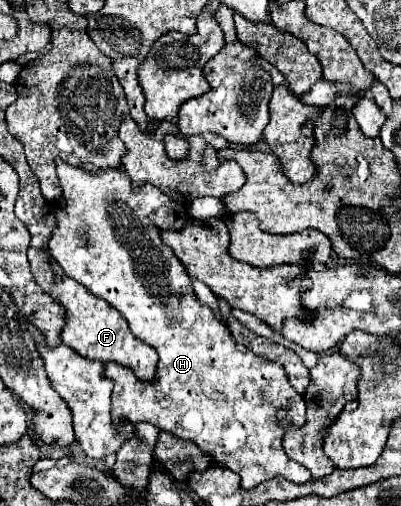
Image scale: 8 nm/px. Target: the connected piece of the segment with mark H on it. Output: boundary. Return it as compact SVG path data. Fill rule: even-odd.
M55 160L57 164L57 176L59 176L59 182L61 182L61 196L59 200L53 204L53 210L55 210L55 218L57 218L57 226L51 234L51 240L49 240L49 250L51 250L51 256L59 262L59 266L65 270L65 274L73 280L77 280L79 284L83 284L91 294L107 300L115 310L119 310L125 320L129 322L129 328L133 330L133 334L141 340L141 342L147 342L151 344L157 354L159 354L159 368L157 368L157 380L153 386L149 384L143 384L135 378L135 374L115 362L107 362L105 364L105 374L107 378L111 378L115 382L115 388L113 388L113 422L117 424L119 418L125 418L127 422L131 424L137 424L137 422L151 422L153 426L157 426L159 430L165 430L165 432L171 432L173 436L177 438L183 438L183 440L191 440L195 442L205 454L209 454L213 458L213 462L217 466L225 466L233 472L237 472L241 476L241 486L243 488L253 488L269 478L275 478L275 476L283 476L291 482L297 482L297 484L305 484L311 474L305 466L301 466L299 462L291 460L285 450L283 450L283 434L289 430L289 428L299 428L303 426L303 422L307 420L305 418L305 402L303 402L303 396L289 384L287 380L287 374L283 370L283 366L279 366L277 362L267 362L251 352L239 352L235 348L235 340L231 338L231 332L213 316L213 312L209 308L205 308L203 304L199 304L199 300L195 298L195 292L193 292L193 286L191 286L191 278L187 276L185 268L181 266L181 262L175 258L175 254L161 242L159 238L159 232L161 230L181 230L185 226L185 222L189 220L189 212L183 204L179 204L177 200L165 196L161 190L157 190L155 186L149 186L149 184L141 184L141 186L133 186L131 178L127 178L127 172L121 168L121 166L115 166L115 168L107 168L107 170L101 170L101 172L93 172L93 170L81 170L81 166L71 166L63 160ZM279 410L285 410L287 416L283 420L277 418Z

